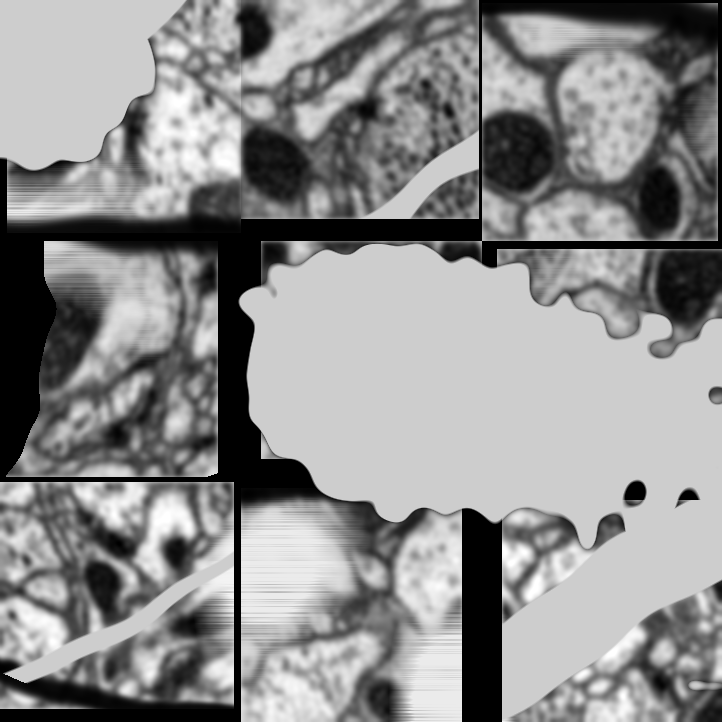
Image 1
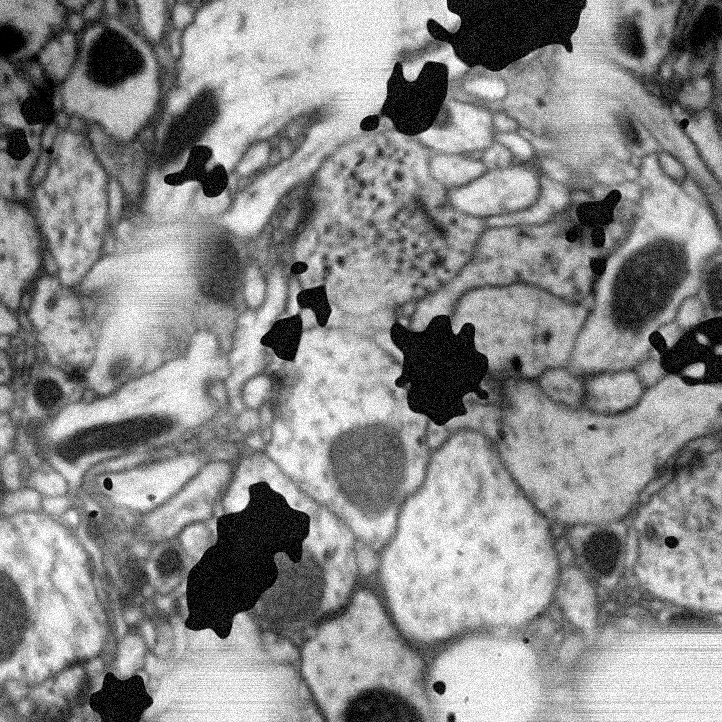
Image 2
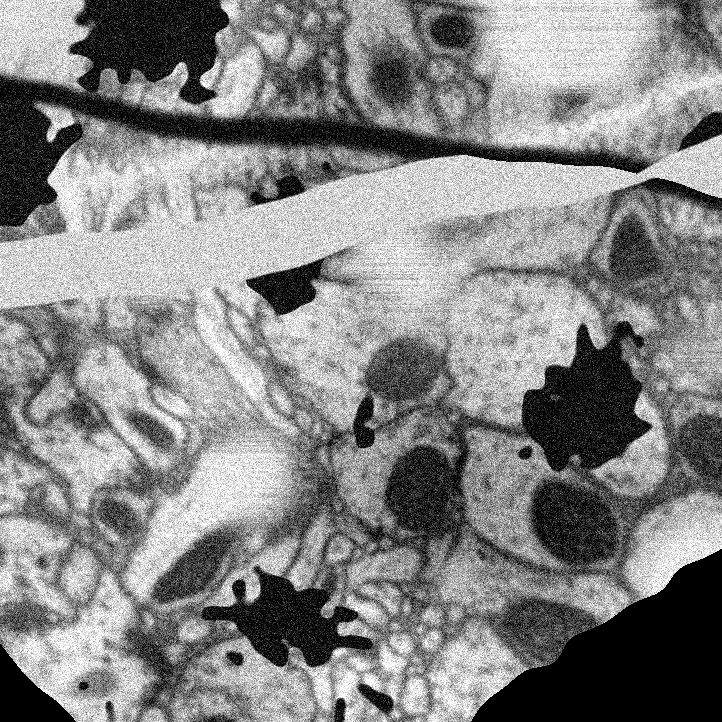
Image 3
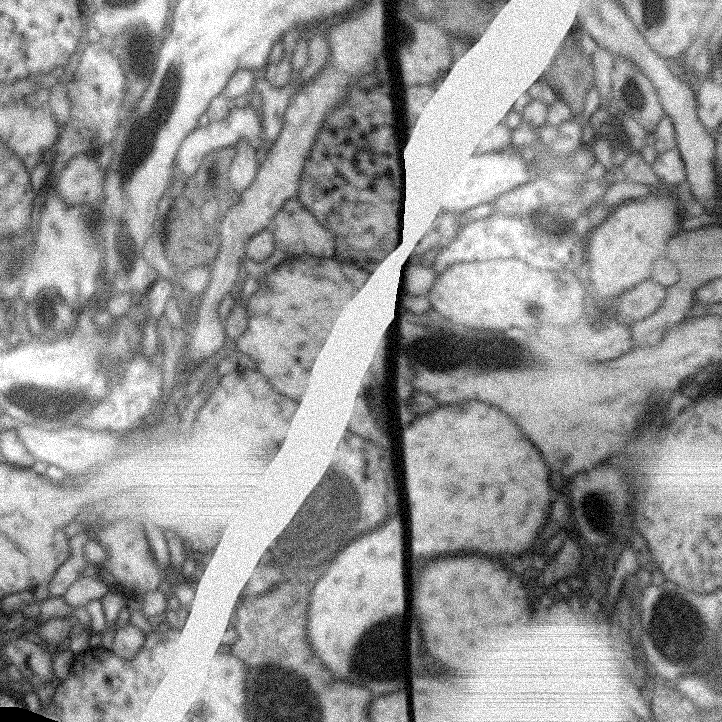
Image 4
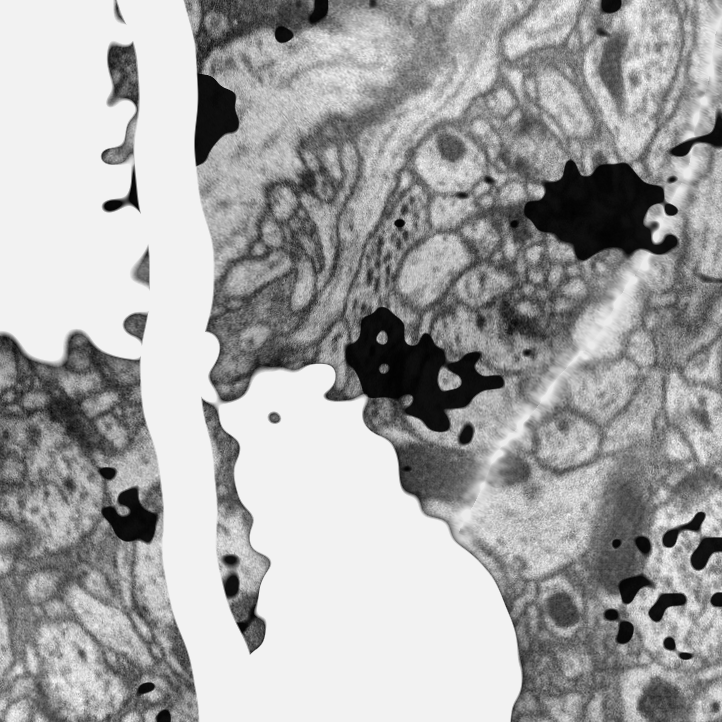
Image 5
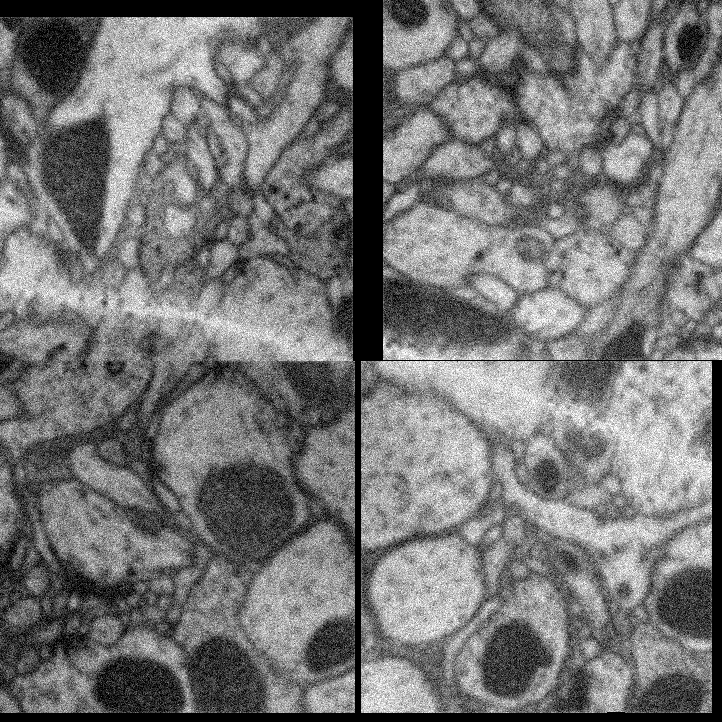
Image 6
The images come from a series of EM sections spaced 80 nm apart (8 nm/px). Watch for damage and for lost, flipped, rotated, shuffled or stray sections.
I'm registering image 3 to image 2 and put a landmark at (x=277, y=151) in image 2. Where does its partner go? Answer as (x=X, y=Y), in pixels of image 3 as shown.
(x=92, y=139)

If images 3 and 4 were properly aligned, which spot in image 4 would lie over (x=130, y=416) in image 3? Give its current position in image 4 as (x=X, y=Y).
(x=121, y=250)

